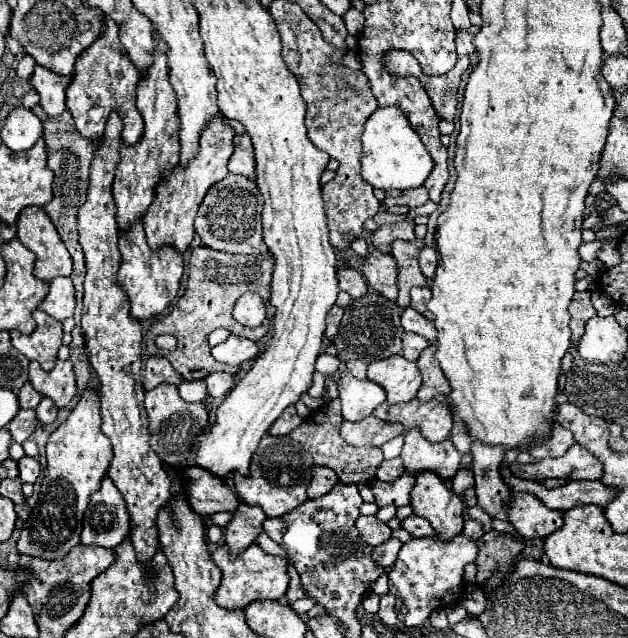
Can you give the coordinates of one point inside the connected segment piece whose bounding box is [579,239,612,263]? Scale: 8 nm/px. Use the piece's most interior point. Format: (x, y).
(588, 251)

